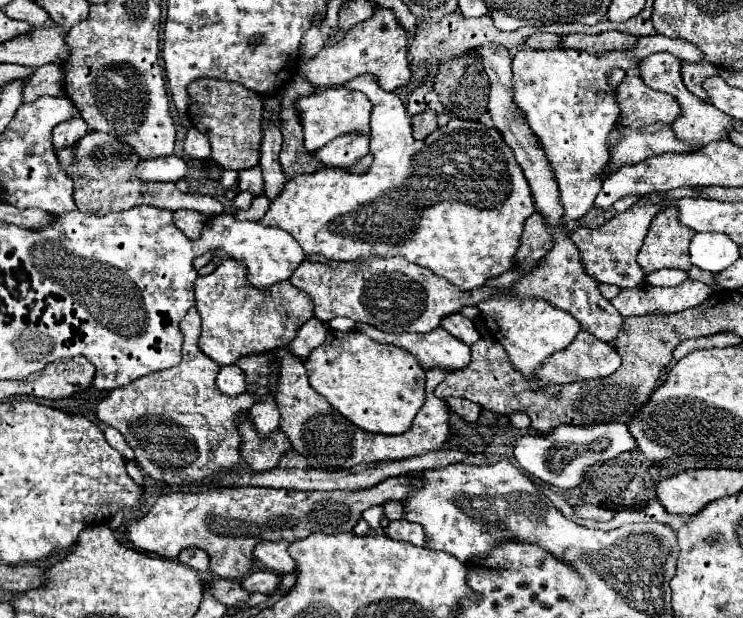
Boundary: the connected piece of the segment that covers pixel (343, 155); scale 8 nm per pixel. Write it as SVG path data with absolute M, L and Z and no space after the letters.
M342 135L314 151L312 157L322 161L326 167L352 167L368 153L370 137L366 135Z

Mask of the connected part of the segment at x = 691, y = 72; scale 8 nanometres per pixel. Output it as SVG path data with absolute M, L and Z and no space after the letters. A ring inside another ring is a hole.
M682 63L682 79L684 79L684 85L700 101L706 101L706 91L702 89L702 81L706 77L712 77L712 75L718 75L718 67L712 65L712 63L710 65L708 63Z

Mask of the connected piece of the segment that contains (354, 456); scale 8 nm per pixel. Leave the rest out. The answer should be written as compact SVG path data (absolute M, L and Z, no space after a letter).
M278 349L276 357L280 361L280 381L276 391L276 405L280 411L280 429L290 437L292 449L308 459L314 469L348 469L358 463L376 463L388 459L406 459L416 457L434 449L448 445L452 433L450 427L450 409L444 399L434 395L436 385L444 379L446 371L432 369L426 373L426 401L418 415L414 417L412 427L402 435L376 435L366 433L346 421L338 411L334 411L324 397L320 397L308 383L306 369L300 359L290 355L286 349Z

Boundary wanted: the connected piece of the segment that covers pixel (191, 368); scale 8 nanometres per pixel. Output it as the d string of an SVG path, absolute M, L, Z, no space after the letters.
M196 307L186 313L180 329L184 333L184 347L178 365L112 389L106 397L96 401L96 417L126 437L146 475L168 485L210 481L218 473L232 469L240 461L236 417L258 399L252 393L238 397L220 393L214 383L220 365L198 349L200 313Z

